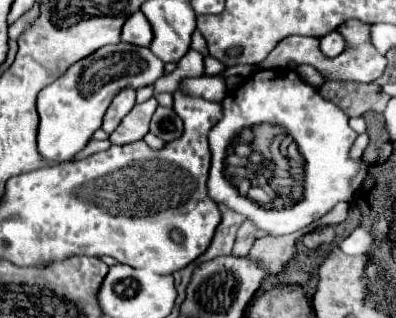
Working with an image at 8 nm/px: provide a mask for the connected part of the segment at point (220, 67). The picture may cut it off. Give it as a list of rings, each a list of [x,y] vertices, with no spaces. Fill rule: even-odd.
[[[206,56],[206,58],[204,58],[204,64],[206,64],[206,70],[204,70],[206,76],[216,76],[216,74],[224,72],[224,64],[222,64],[220,60],[212,58],[212,56]]]

